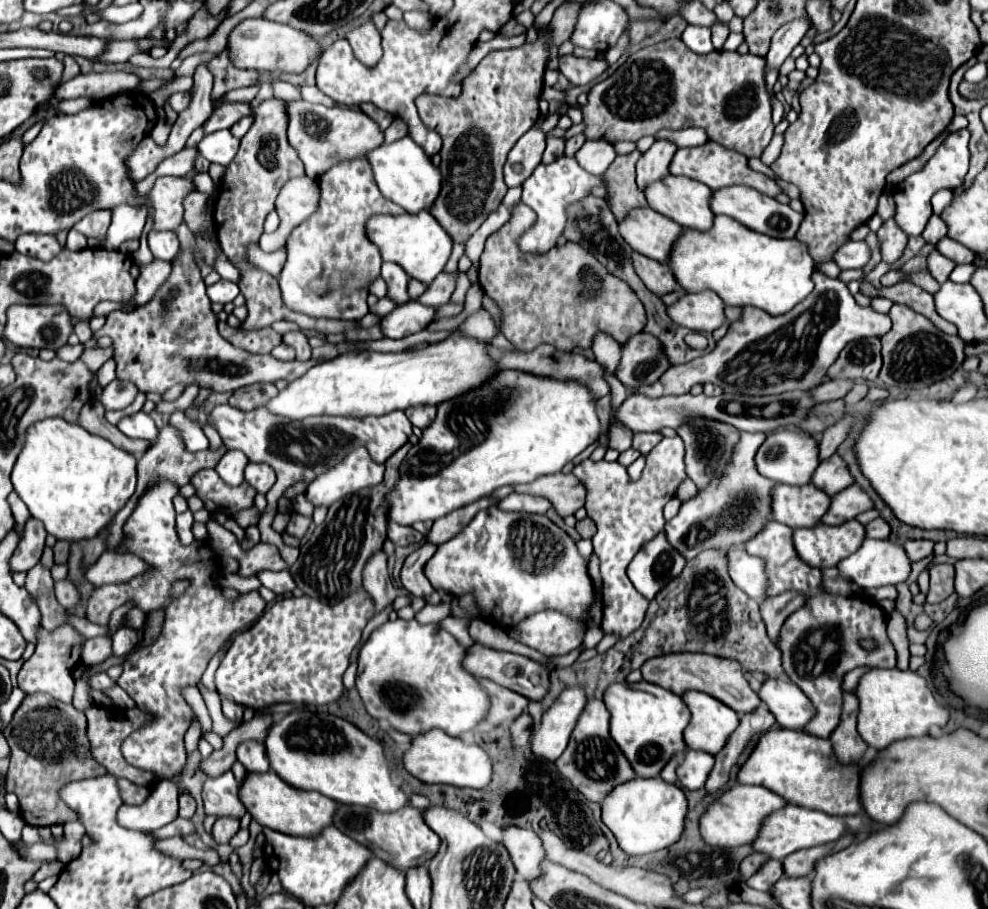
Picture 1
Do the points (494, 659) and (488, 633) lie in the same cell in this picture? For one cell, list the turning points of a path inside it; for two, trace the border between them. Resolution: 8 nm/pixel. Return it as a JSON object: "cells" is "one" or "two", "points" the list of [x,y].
{"cells":"two","points":[[477,643],[483,646],[495,647],[495,649],[504,650],[505,652],[521,654],[550,667]]}

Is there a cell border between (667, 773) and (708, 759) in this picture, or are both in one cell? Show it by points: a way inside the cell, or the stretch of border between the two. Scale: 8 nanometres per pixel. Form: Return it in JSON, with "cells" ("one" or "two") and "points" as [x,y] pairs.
{"cells":"two","points":[[678,784],[678,774],[676,774],[676,770],[678,769],[678,766],[683,761],[683,759],[685,758],[686,751]]}

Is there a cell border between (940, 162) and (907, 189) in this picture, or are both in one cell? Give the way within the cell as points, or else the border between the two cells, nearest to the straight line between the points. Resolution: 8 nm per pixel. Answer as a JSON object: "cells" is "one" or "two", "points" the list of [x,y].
{"cells":"one","points":[[912,192]]}

